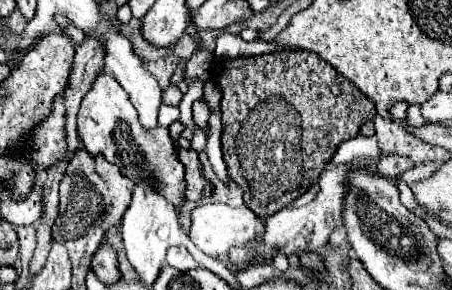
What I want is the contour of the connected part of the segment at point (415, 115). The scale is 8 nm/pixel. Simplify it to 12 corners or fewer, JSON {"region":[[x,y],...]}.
{"region":[[411,104],[407,108],[407,126],[419,128],[429,124],[421,116],[421,106]]}

